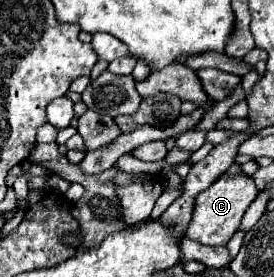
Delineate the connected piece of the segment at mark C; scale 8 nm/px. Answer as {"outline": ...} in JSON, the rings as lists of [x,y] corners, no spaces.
{"outline":[[[245,173],[221,175],[209,189],[205,189],[197,195],[195,205],[193,205],[193,217],[187,227],[187,237],[193,241],[199,241],[201,245],[213,245],[213,247],[227,245],[229,239],[233,237],[233,233],[239,229],[245,209],[251,205],[251,201],[255,197],[257,197],[257,189],[249,175],[245,175]]]}

